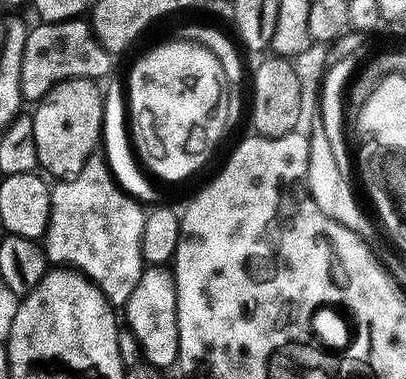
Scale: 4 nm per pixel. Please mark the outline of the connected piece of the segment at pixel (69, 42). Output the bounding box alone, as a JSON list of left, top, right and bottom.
[19,19,113,102]

